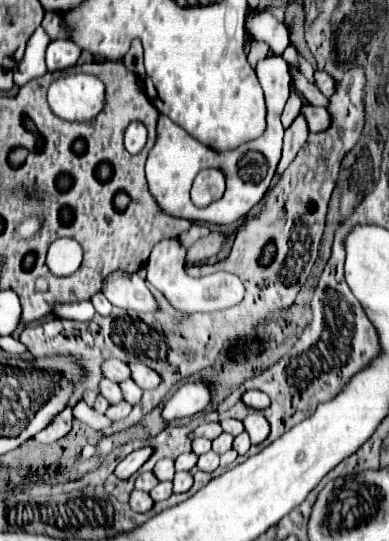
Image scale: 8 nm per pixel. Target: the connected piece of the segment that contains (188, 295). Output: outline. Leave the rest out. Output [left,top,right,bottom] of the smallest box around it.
[146,240,244,314]

